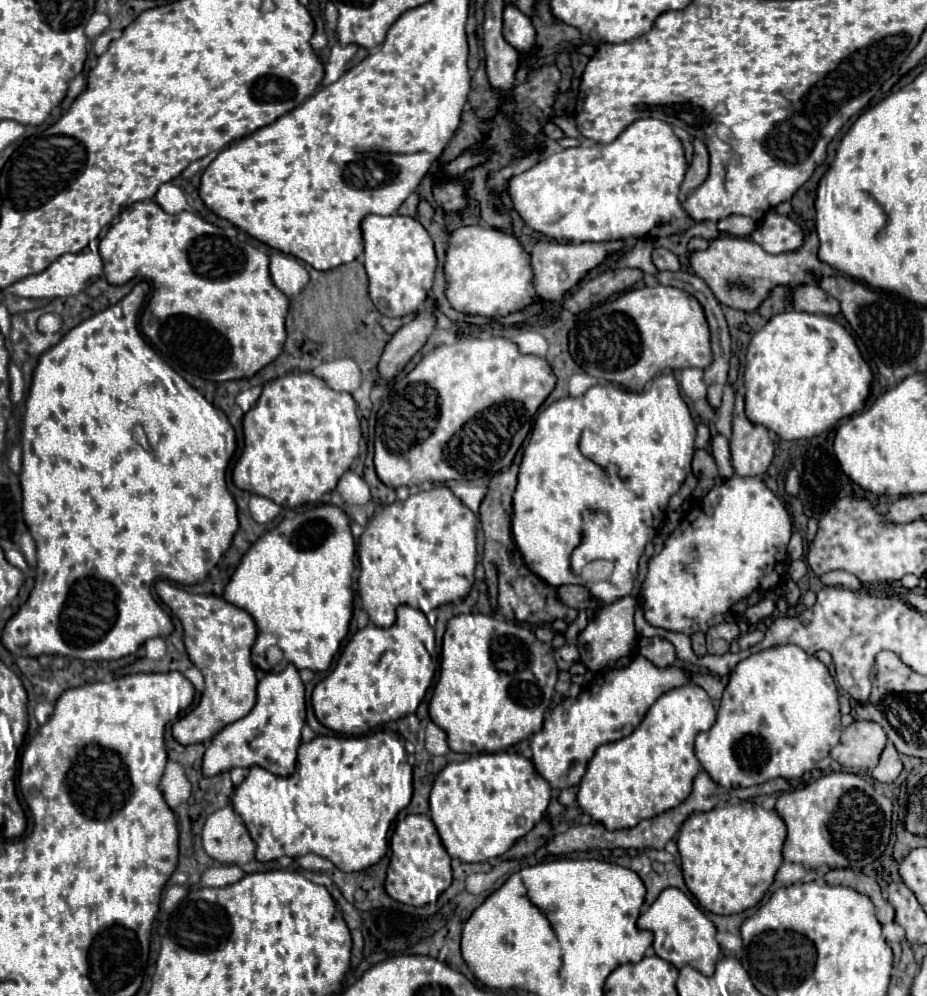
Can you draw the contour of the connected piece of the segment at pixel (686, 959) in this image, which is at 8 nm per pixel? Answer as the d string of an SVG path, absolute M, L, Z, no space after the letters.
M679 888L663 890L663 894L659 894L659 898L647 908L647 912L639 916L637 928L653 932L655 954L671 962L675 968L691 966L703 976L711 976L715 972L715 964L721 952L715 940L715 926Z

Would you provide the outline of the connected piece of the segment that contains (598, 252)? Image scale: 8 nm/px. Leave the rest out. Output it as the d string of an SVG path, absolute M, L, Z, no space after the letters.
M539 240L531 248L533 256L533 284L539 294L539 298L549 300L549 302L559 302L567 290L571 290L591 268L599 266L607 254L621 250L625 244L623 242L607 242L607 244L561 244L561 242L549 242L549 240Z

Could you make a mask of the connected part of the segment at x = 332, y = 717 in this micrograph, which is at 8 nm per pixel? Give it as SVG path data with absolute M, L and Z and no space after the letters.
M411 606L397 608L397 620L391 628L367 624L355 632L343 648L333 672L321 680L311 694L317 720L333 732L359 736L383 722L413 714L435 674L435 662L423 644L423 636L431 632L425 614Z

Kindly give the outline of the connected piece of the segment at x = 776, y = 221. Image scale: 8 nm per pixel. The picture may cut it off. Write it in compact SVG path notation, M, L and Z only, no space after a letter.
M769 210L761 224L751 232L751 240L763 246L769 254L783 254L783 252L797 252L803 246L803 228L793 222L789 216L777 214Z

